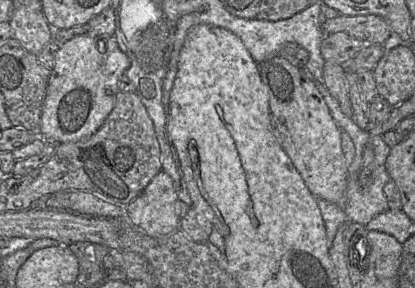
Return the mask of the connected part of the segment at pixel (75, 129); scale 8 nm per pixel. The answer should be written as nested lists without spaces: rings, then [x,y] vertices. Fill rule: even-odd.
[[[88,34],[77,35],[61,44],[56,52],[40,121],[40,133],[45,141],[60,144],[87,139],[100,128],[112,111],[116,94],[119,92],[119,79],[129,68],[130,59],[120,50],[114,36],[103,39],[105,41],[105,52],[103,53],[97,48],[98,39]]]

